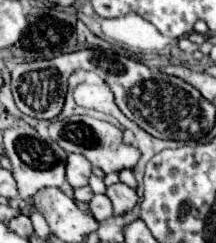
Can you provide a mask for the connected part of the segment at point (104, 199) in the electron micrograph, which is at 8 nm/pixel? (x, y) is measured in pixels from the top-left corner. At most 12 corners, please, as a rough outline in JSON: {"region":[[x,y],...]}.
{"region":[[96,194],[88,206],[98,222],[114,216],[112,202]]}

